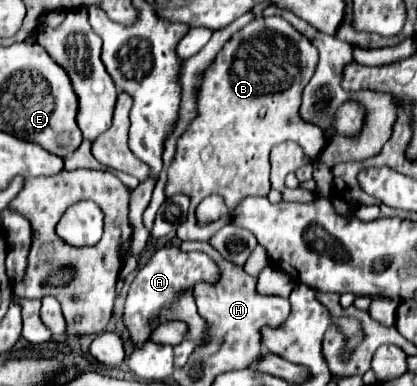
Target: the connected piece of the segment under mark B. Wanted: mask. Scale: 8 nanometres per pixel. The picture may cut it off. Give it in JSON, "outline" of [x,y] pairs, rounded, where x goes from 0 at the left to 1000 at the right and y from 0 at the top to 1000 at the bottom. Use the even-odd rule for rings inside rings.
{"outline":[[[679,44],[616,49],[597,65],[597,85],[592,70],[583,70],[540,111],[511,168],[492,184],[492,205],[482,215],[477,256],[472,256],[477,298],[453,324],[448,345],[424,365],[424,407],[405,433],[405,469],[396,484],[400,510],[420,500],[444,500],[458,516],[446,570],[424,585],[429,619],[501,624],[535,583],[554,573],[554,557],[535,557],[525,573],[506,578],[501,588],[472,588],[468,547],[477,521],[496,505],[511,500],[535,505],[540,531],[549,541],[564,541],[588,510],[640,510],[640,500],[650,495],[645,391],[655,376],[679,365],[717,365],[736,407],[746,412],[765,407],[779,376],[775,345],[746,319],[731,324],[727,308],[717,308],[717,241],[736,220],[741,199],[755,189],[760,158],[765,158],[765,132],[746,117],[746,106],[731,91],[722,91]],[[698,168],[707,168],[712,199],[698,199]]]}

